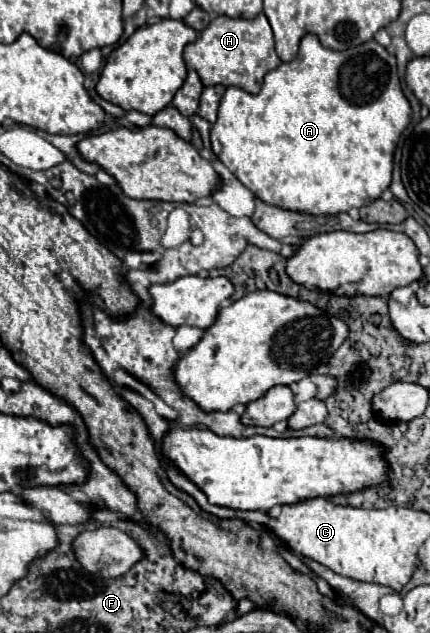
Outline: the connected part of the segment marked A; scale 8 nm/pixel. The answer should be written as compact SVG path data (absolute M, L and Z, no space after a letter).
M305 35L299 43L299 53L293 61L281 63L277 69L269 71L265 75L265 83L261 87L261 91L257 95L251 95L239 87L227 87L225 95L221 97L221 105L219 105L219 113L217 113L217 121L211 127L211 147L213 153L217 155L217 159L247 187L251 189L261 201L281 207L281 209L289 209L289 211L301 211L301 213L309 213L309 215L337 215L343 211L349 211L351 207L363 207L373 203L375 199L381 197L381 193L389 187L391 183L391 173L393 173L393 153L395 153L395 145L403 133L403 129L409 125L411 121L411 105L407 101L407 97L401 91L401 83L399 83L399 75L397 75L397 63L395 63L395 55L391 55L385 47L381 47L375 39L345 49L345 51L333 51L327 49L319 43L319 39L315 35Z

